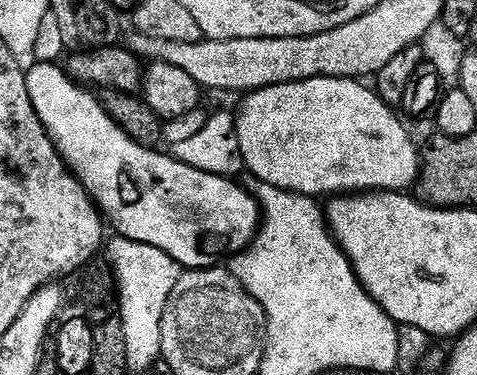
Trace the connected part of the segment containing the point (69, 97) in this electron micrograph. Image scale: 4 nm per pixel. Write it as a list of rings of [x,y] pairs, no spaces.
[[[38,63],[33,65],[28,72],[26,72],[26,89],[30,93],[30,101],[34,105],[34,109],[38,113],[38,117],[42,121],[42,125],[46,129],[48,136],[52,138],[52,143],[64,159],[64,164],[67,165],[68,170],[75,175],[76,180],[83,185],[88,191],[89,197],[92,198],[93,203],[100,208],[105,220],[116,230],[115,234],[122,239],[129,239],[130,241],[138,241],[142,245],[154,245],[154,249],[162,249],[168,256],[173,259],[175,263],[180,264],[184,269],[203,269],[206,267],[217,266],[219,255],[231,257],[237,255],[240,251],[245,251],[247,247],[252,244],[252,238],[255,237],[256,232],[260,230],[260,206],[256,204],[256,196],[252,194],[247,186],[236,183],[235,178],[226,175],[215,175],[214,173],[206,173],[202,169],[194,169],[190,165],[186,165],[180,159],[177,159],[175,154],[168,153],[163,155],[160,149],[156,147],[144,147],[138,141],[134,141],[129,137],[124,130],[116,124],[116,122],[108,116],[106,109],[100,104],[99,98],[89,88],[77,85],[74,80],[68,75],[67,70],[63,66],[56,63]]]

